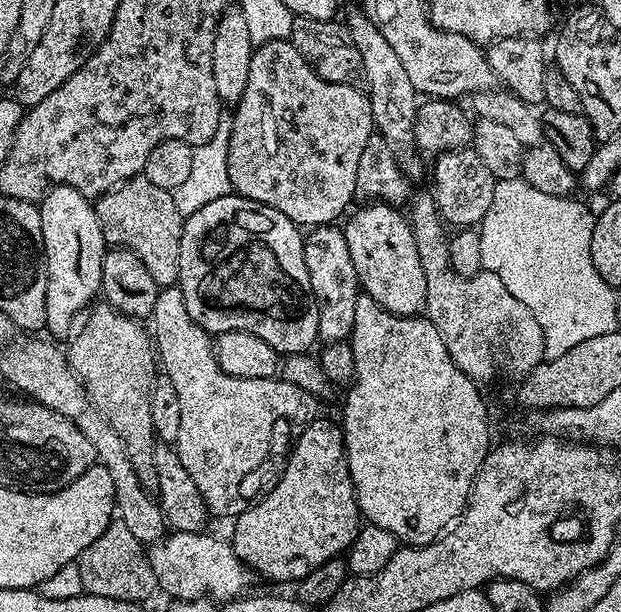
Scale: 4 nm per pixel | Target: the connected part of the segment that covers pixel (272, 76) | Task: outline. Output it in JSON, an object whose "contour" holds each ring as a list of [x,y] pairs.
{"contour":[[[291,39],[275,40],[253,51],[246,90],[231,117],[228,170],[235,195],[270,206],[298,226],[336,224],[339,216],[353,207],[352,199],[358,196],[358,162],[374,134],[367,91],[355,84],[335,84],[318,78],[306,58],[294,50]]]}

